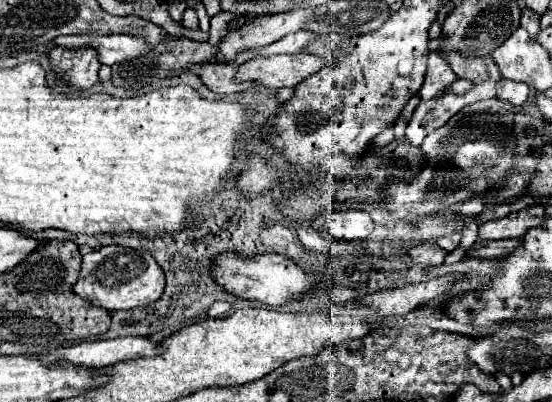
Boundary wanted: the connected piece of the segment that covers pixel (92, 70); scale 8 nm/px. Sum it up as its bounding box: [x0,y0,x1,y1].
[50,47,100,89]

